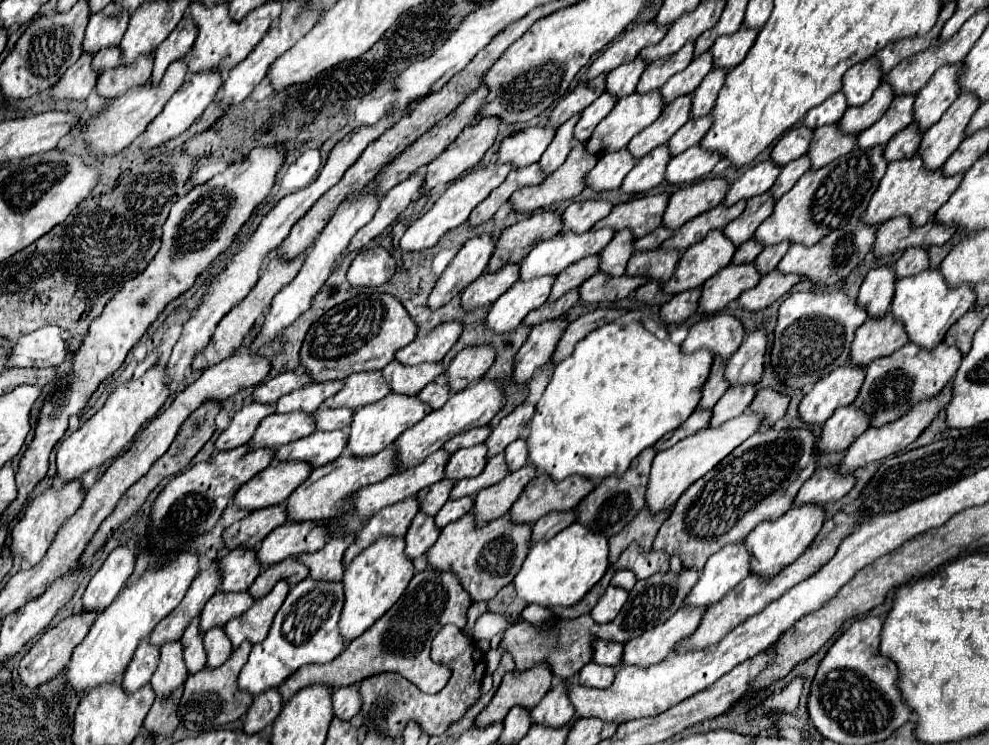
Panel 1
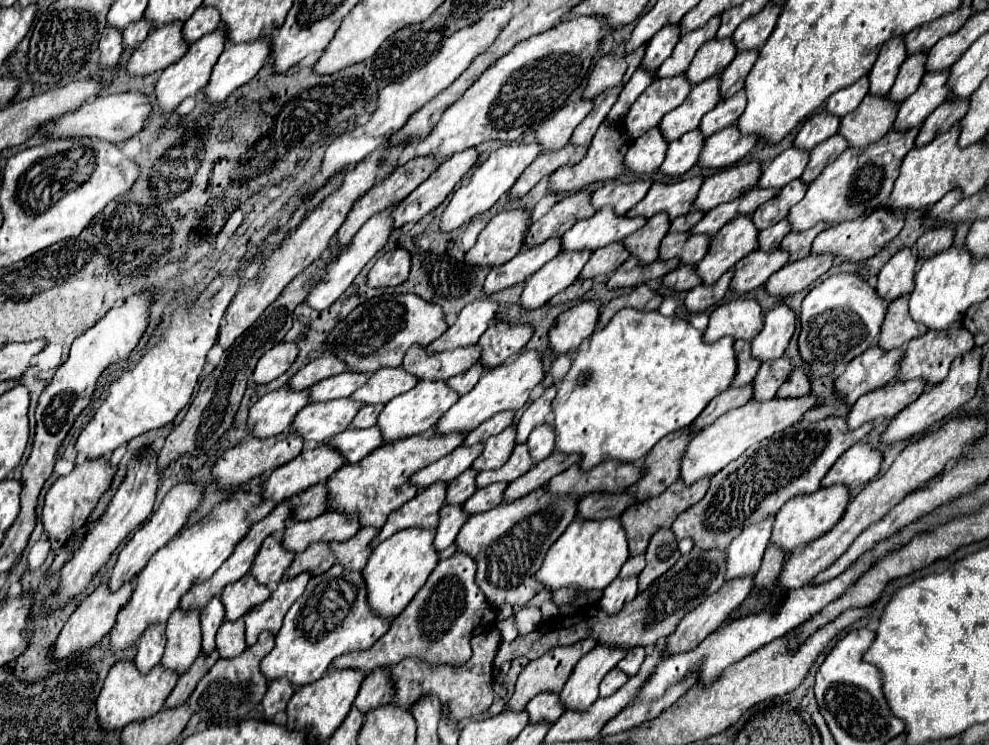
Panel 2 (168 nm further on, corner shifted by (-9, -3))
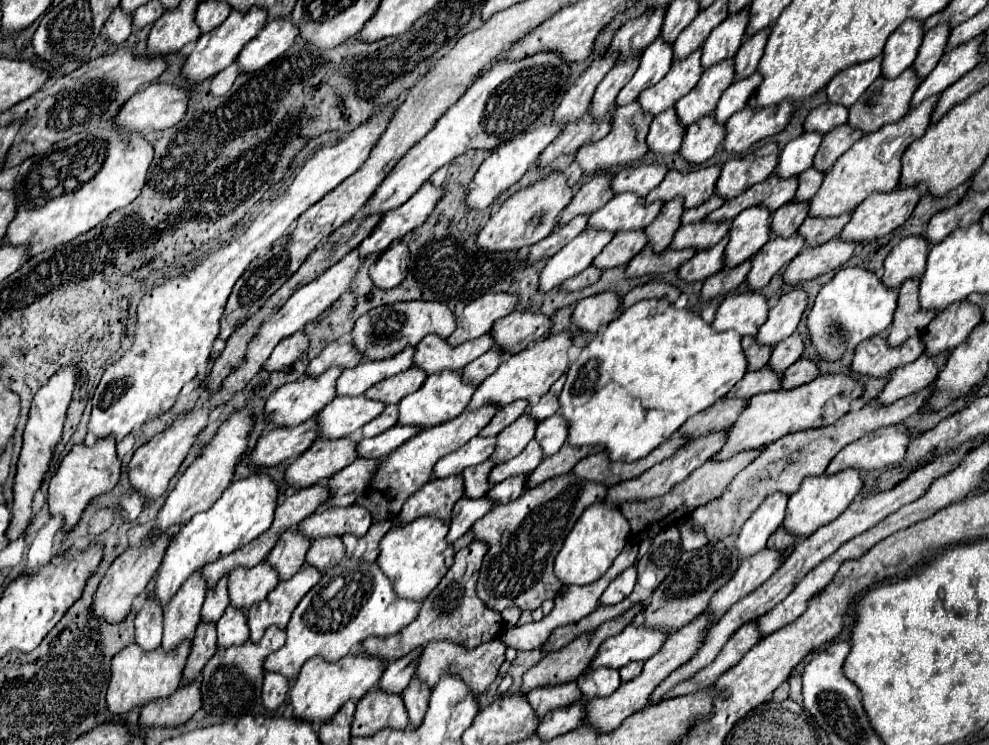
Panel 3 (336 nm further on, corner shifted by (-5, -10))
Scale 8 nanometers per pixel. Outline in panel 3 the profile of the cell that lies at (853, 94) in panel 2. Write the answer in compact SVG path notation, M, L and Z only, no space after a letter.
M882 56L850 66L834 76L834 80L826 86L828 102L842 104L844 108L852 108L856 100L866 92L866 88L880 76Z

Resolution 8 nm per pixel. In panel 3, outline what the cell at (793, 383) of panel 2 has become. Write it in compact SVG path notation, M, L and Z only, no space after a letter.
M800 358L800 360L796 360L796 362L784 372L782 388L784 388L784 390L788 390L788 388L798 388L800 384L812 382L816 376L818 376L816 364L810 362L808 358Z

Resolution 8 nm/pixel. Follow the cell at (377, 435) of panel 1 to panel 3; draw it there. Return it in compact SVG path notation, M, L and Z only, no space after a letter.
M438 372L432 374L424 380L424 384L420 386L420 390L408 394L406 398L400 400L398 410L400 410L400 420L396 424L400 426L416 426L420 430L424 428L432 428L438 426L442 422L448 422L452 418L456 418L458 414L464 412L468 400L472 398L476 386L472 384L464 384L460 378L460 372Z

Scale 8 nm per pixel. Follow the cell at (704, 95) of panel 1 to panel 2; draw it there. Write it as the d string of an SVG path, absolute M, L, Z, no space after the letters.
M748 49L734 57L734 61L722 73L722 87L720 87L722 99L732 97L732 93L744 87L744 79L750 73L756 59L758 59L758 49Z

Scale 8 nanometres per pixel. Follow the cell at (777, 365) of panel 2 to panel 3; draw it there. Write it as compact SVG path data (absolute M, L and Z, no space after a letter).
M790 336L788 340L780 342L780 344L772 350L772 356L770 356L768 366L770 366L776 374L782 376L784 370L802 356L802 350L804 350L802 338L800 338L800 336Z

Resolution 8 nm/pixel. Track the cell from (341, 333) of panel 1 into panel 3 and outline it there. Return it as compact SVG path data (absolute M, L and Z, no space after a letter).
M394 302L378 306L366 316L360 316L352 328L352 346L362 354L362 360L386 360L400 354L408 346L416 346L424 336L438 334L448 338L456 328L454 314L440 302Z

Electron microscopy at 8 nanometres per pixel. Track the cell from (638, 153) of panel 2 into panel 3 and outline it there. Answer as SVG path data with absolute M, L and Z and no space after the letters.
M672 108L658 114L652 120L646 144L648 144L648 150L654 154L674 154L682 144L682 136L684 136L684 130L678 126L678 118Z

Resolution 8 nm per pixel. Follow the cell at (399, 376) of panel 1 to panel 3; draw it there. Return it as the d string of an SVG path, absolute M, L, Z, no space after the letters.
M484 334L476 340L470 340L466 344L460 344L456 348L448 346L444 338L440 336L426 336L420 340L418 346L414 346L414 368L424 370L428 376L444 370L462 370L466 364L482 356L492 348L490 334Z

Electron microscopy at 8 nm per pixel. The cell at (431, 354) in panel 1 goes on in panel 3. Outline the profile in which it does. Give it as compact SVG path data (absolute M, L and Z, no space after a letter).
M486 294L478 300L470 302L462 316L456 320L456 330L448 336L448 344L464 344L468 340L476 340L482 334L490 332L494 320L510 314L516 306L516 296L512 294Z

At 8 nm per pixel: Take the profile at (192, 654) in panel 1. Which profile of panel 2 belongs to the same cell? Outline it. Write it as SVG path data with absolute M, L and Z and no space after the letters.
M212 597L212 601L208 601L208 605L202 609L202 651L204 653L212 653L216 649L214 645L214 637L218 627L224 621L224 605L220 601L220 597Z

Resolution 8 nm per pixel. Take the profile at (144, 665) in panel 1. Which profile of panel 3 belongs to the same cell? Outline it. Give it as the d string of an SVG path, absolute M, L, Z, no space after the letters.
M144 600L140 612L136 614L136 644L144 652L160 648L162 642L162 606Z

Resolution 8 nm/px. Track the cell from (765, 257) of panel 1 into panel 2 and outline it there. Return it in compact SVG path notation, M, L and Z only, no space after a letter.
M820 221L818 225L814 225L812 229L808 231L800 231L800 233L788 233L782 241L782 249L790 251L790 261L798 261L800 257L808 257L810 255L810 247L812 247L812 241L816 239L818 233L822 233L824 229L828 229L830 225L826 221Z

